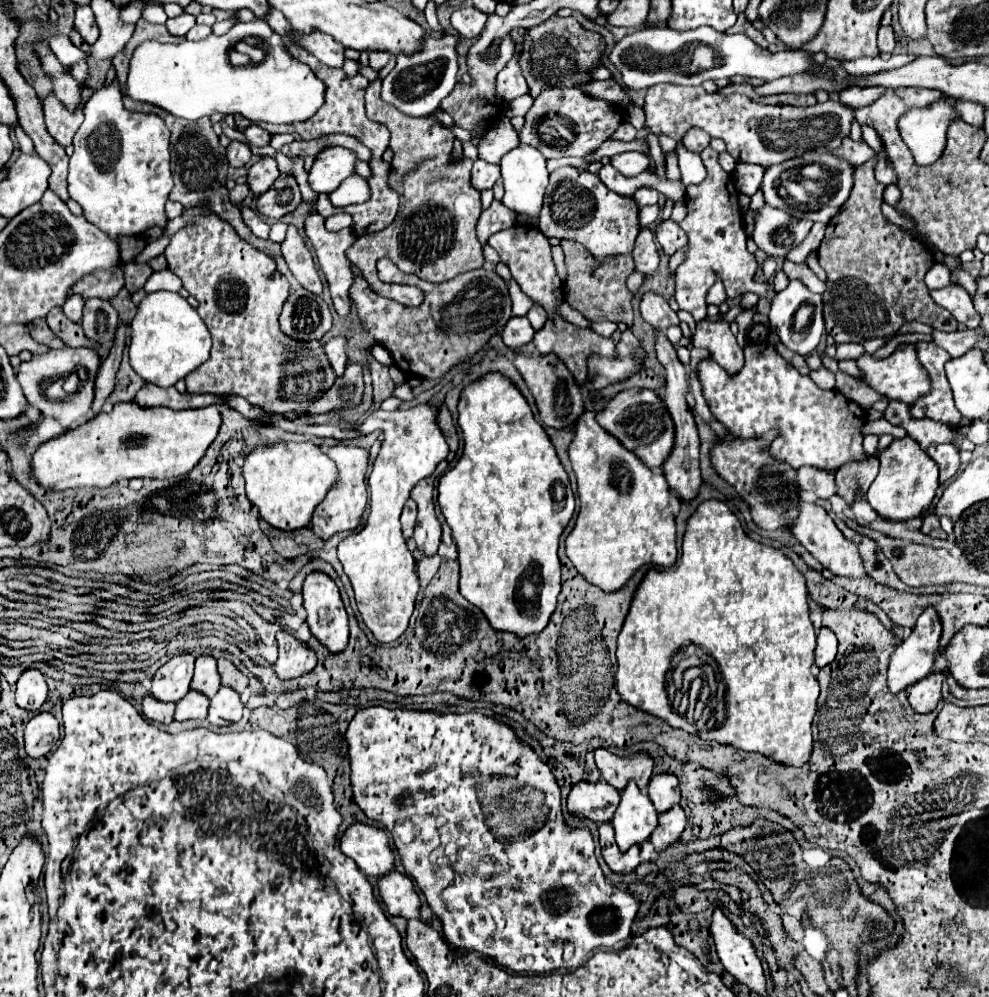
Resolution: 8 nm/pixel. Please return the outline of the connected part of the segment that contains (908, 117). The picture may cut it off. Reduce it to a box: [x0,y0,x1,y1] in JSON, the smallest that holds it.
[900,96,958,166]

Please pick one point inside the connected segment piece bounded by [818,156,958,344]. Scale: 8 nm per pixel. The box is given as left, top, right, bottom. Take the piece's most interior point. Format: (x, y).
(875, 282)

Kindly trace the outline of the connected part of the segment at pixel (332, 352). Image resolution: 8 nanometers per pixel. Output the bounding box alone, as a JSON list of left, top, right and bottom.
[324,336,348,376]

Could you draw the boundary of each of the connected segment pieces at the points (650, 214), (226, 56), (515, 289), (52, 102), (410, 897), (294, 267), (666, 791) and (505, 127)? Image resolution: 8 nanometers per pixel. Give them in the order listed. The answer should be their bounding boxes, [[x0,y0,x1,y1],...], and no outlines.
[[640,204,660,226],[126,20,326,124],[508,278,534,316],[40,92,82,146],[378,870,420,918],[280,226,322,294],[648,774,680,812],[478,120,520,164]]

